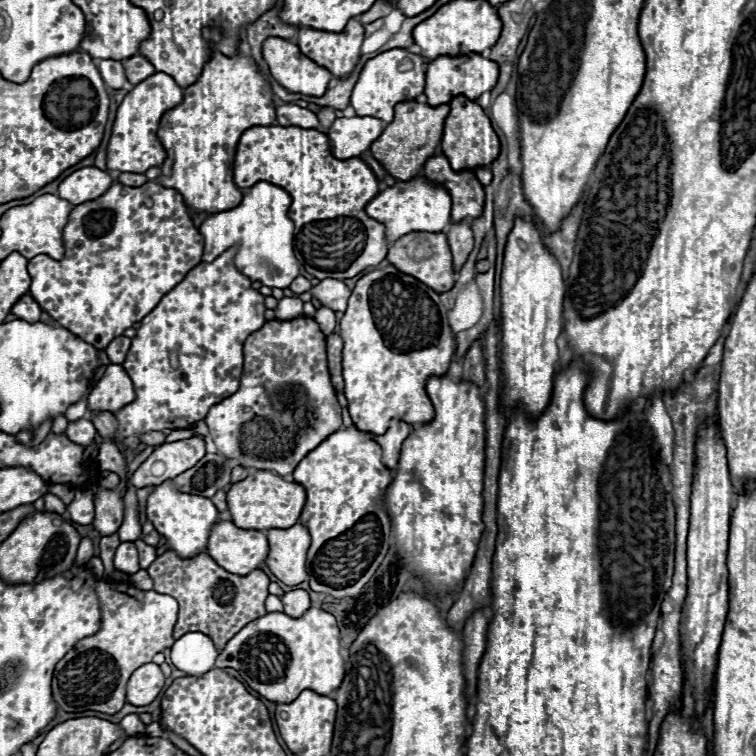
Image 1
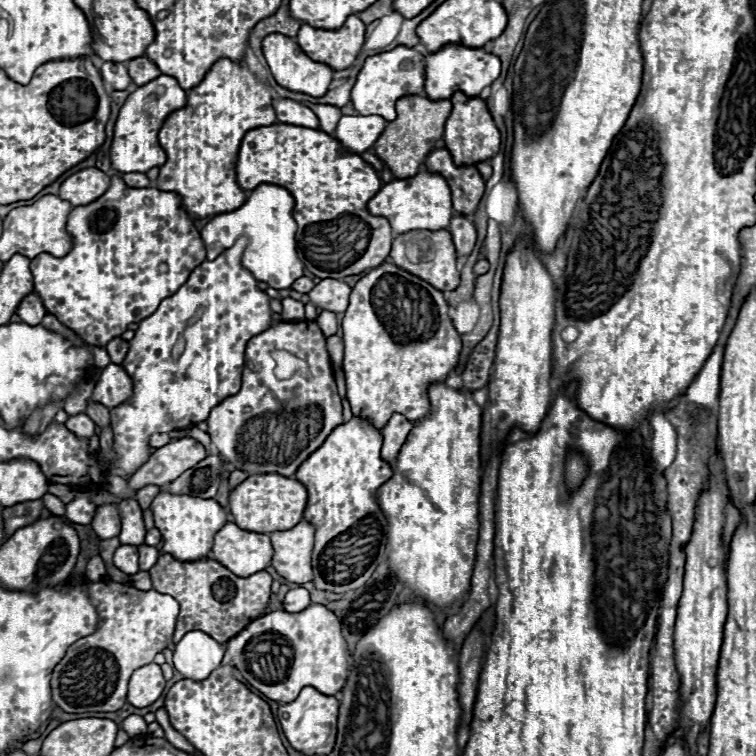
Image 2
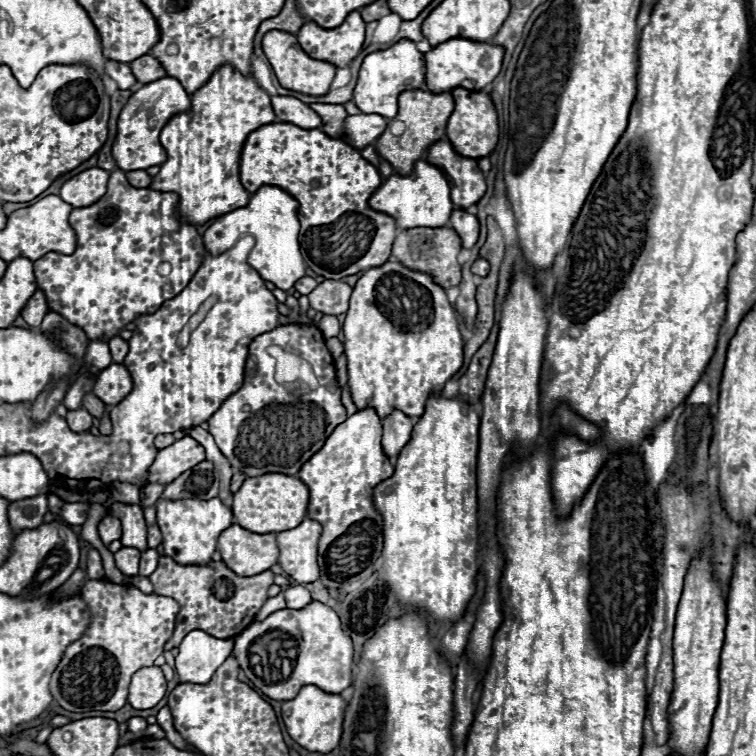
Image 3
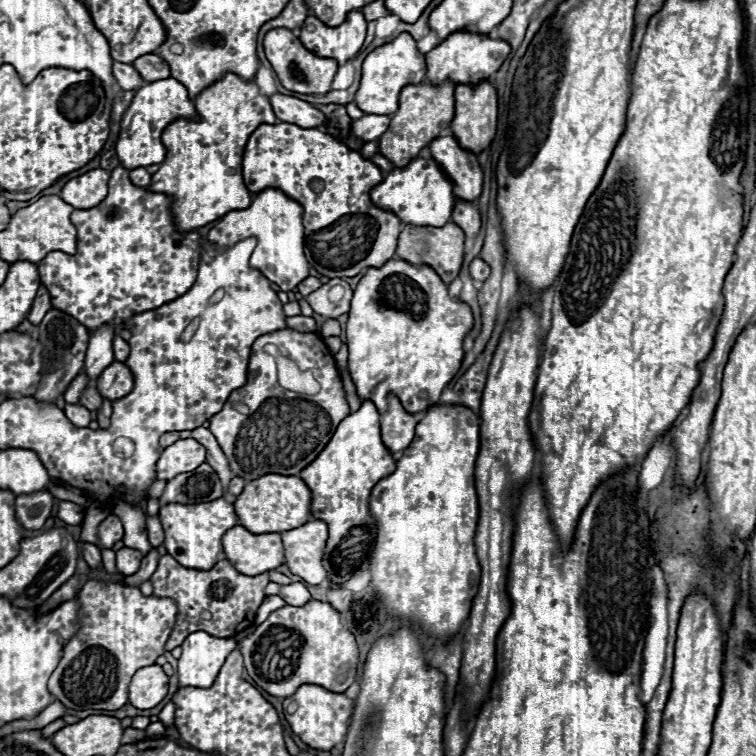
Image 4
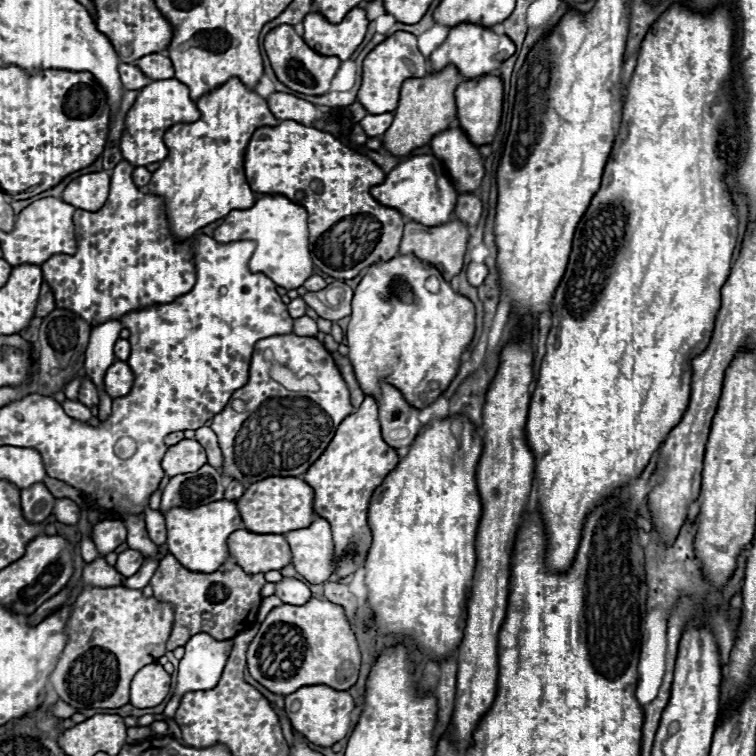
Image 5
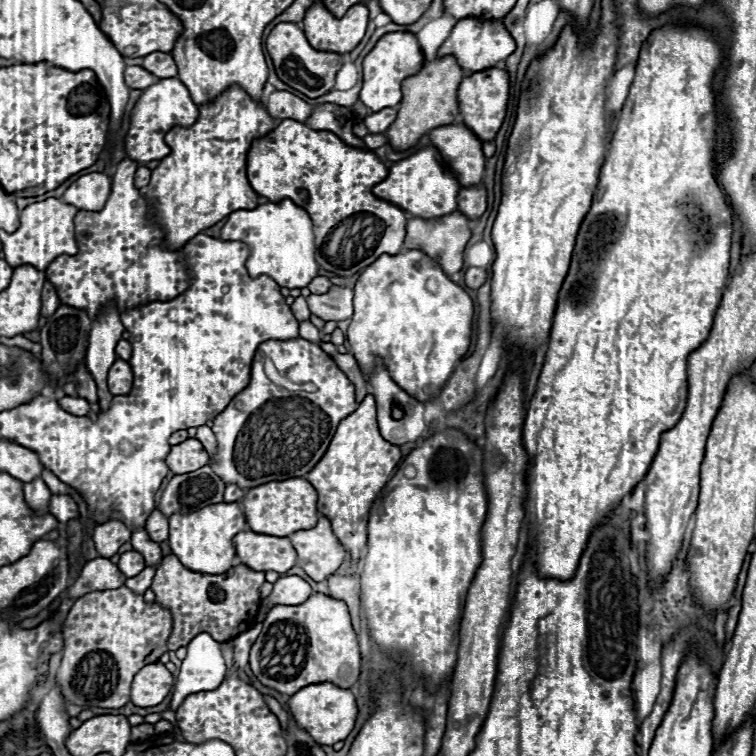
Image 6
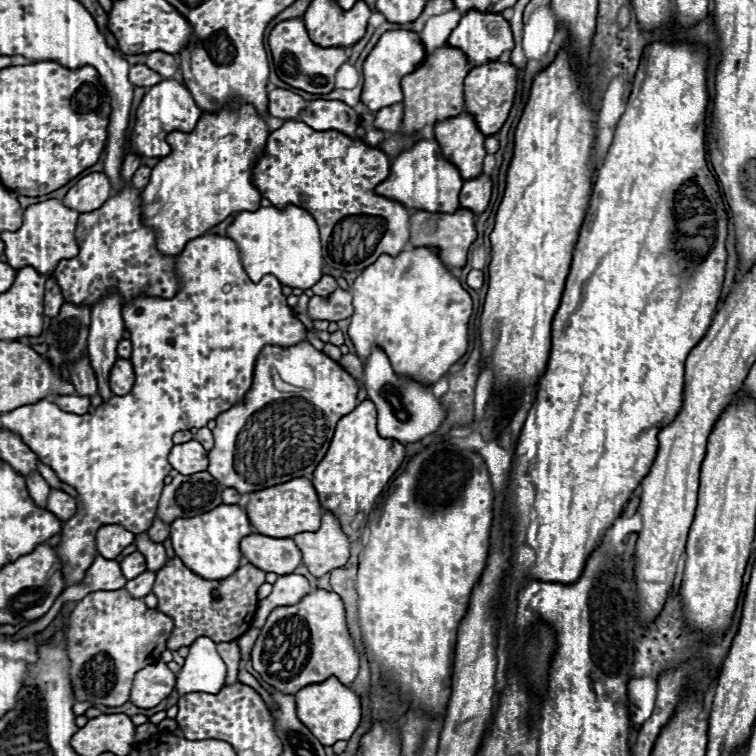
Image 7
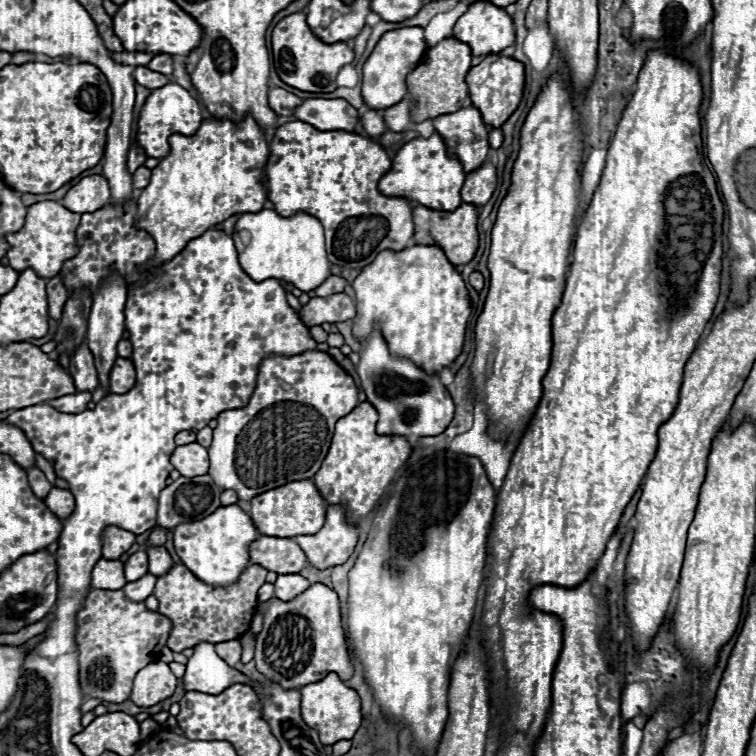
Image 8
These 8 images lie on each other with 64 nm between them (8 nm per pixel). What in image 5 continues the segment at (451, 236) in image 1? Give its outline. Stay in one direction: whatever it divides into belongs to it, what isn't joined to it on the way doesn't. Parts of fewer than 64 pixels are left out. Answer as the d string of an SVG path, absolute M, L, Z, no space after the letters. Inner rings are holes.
M478 192L458 194L458 204L454 208L454 216L460 218L468 226L476 226L482 214L482 200Z

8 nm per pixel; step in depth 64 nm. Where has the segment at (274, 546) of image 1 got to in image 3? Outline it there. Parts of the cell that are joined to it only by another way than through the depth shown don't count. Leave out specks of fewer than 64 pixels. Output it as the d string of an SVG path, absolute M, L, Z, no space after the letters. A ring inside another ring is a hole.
M306 518L302 524L298 524L292 530L276 534L280 546L278 564L298 584L310 584L320 580L320 568L316 564L320 536L322 536L322 526L310 518Z

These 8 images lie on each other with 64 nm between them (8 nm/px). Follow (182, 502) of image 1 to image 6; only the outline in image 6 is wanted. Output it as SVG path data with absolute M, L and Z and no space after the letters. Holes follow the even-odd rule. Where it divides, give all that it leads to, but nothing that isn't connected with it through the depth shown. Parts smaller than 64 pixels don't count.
M212 504L208 508L202 508L194 514L172 514L170 516L170 548L178 556L178 560L190 568L192 572L200 574L224 574L234 566L236 548L232 544L234 536L240 532L246 532L248 524L244 518L244 512L240 506L234 504Z

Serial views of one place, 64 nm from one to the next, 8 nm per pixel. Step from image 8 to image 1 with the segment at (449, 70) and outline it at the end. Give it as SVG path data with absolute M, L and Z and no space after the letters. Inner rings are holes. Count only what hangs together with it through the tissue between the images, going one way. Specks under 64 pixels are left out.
M406 100L396 104L394 120L384 128L380 138L370 146L372 156L396 178L396 180L410 180L418 176L424 162L436 154L438 144L442 140L444 120L450 112L448 104L440 104L440 108L432 108L428 104Z

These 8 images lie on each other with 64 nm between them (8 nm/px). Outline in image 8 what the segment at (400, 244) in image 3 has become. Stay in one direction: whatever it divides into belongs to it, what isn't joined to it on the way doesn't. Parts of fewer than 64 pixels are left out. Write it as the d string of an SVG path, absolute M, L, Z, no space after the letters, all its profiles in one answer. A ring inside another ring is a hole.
M460 204L460 208L452 212L436 212L432 208L416 208L414 210L414 226L416 234L414 240L418 244L436 244L442 246L448 260L452 264L466 264L474 258L478 250L478 208L474 204Z

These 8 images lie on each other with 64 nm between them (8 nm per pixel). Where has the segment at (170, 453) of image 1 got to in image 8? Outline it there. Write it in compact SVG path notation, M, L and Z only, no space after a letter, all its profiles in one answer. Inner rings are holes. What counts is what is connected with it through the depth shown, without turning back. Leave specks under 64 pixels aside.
M198 442L178 446L170 458L174 468L188 478L204 476L208 472L208 452Z

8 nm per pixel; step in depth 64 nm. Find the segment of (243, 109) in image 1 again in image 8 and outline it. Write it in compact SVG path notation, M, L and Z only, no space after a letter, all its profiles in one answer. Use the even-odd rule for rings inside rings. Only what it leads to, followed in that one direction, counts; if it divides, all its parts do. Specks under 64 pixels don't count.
M246 116L244 122L204 120L194 136L172 134L170 154L152 170L150 184L138 198L136 228L146 230L156 242L156 256L148 268L160 266L180 254L188 240L202 236L208 228L234 214L260 212L268 200L264 166L268 144L260 126Z

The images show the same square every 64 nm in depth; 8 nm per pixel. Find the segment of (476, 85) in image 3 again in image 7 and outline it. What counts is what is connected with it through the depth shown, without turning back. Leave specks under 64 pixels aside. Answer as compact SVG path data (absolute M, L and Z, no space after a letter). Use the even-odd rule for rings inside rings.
M468 10L448 38L450 46L464 50L468 62L480 66L496 60L502 52L514 48L508 20L498 12Z

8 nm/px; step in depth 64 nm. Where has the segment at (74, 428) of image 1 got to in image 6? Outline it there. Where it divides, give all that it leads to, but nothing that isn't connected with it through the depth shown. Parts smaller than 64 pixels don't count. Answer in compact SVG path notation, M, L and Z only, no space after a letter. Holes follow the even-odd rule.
M64 396L58 402L66 412L70 412L74 416L88 416L88 412L90 412L90 404L84 398L78 398L78 396Z

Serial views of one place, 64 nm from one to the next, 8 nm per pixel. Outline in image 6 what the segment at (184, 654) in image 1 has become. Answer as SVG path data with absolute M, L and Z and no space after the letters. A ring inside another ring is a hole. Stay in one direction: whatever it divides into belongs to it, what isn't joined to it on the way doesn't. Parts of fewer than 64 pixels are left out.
M198 634L188 644L188 654L182 660L180 674L174 684L170 710L176 710L184 696L192 692L216 690L226 676L226 664L220 652L220 642L208 634Z

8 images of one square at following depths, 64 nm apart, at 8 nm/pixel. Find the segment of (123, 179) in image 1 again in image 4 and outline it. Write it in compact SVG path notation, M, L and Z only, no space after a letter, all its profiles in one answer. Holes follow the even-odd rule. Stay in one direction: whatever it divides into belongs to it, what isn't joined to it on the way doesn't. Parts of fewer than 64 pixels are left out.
M134 168L134 170L130 170L130 180L136 186L148 186L150 184L150 174L144 168Z

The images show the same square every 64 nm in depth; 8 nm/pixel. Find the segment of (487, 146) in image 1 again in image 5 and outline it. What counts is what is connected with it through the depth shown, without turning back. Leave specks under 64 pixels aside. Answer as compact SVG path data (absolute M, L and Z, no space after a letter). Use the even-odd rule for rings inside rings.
M488 74L478 76L476 80L464 80L456 88L456 106L458 106L458 126L464 130L464 134L476 144L490 144L494 140L494 134L500 126L502 116L502 80L500 76Z

